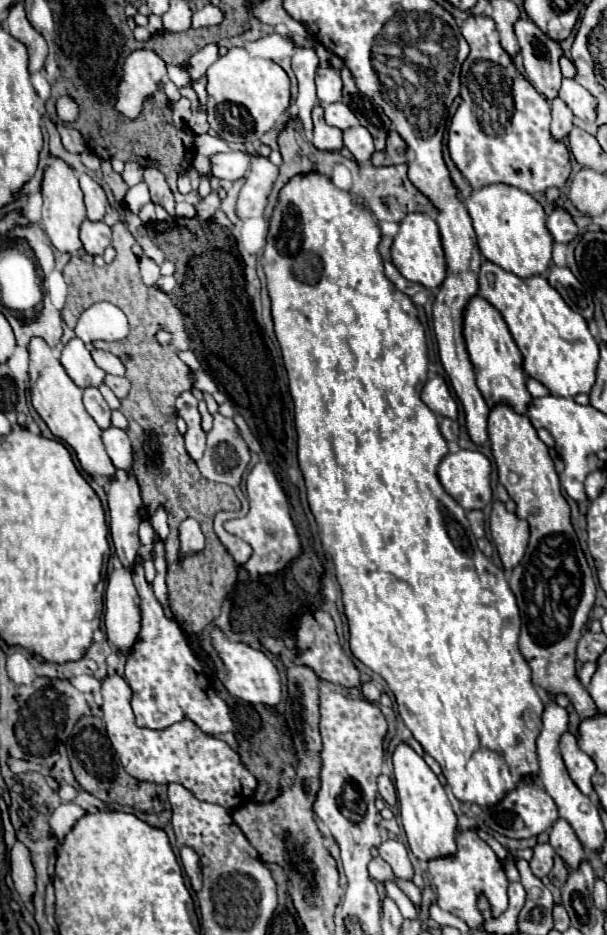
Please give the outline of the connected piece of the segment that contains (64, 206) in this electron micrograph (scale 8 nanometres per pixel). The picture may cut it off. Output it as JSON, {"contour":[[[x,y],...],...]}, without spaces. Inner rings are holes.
{"contour":[[[52,159],[50,167],[44,171],[42,197],[44,197],[42,223],[44,223],[44,231],[48,233],[52,245],[58,251],[70,253],[70,255],[76,253],[78,249],[82,249],[78,229],[80,229],[80,223],[86,217],[86,209],[84,209],[84,201],[82,201],[82,191],[78,187],[78,179],[76,179],[72,167],[68,167],[62,159]]]}

